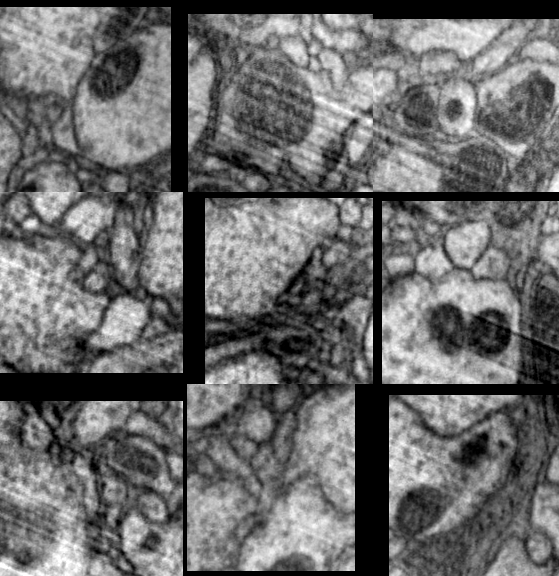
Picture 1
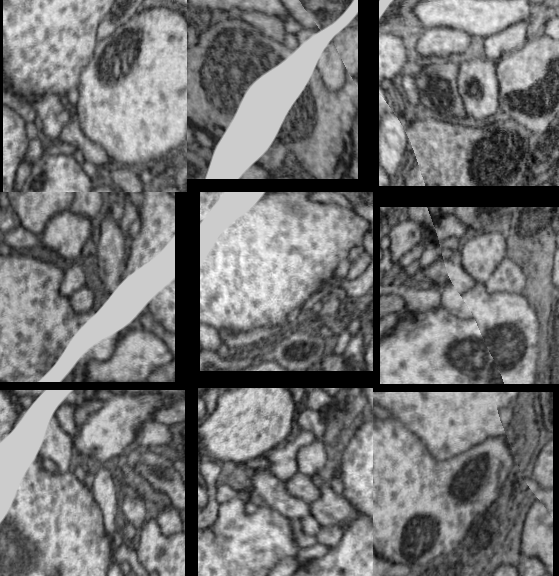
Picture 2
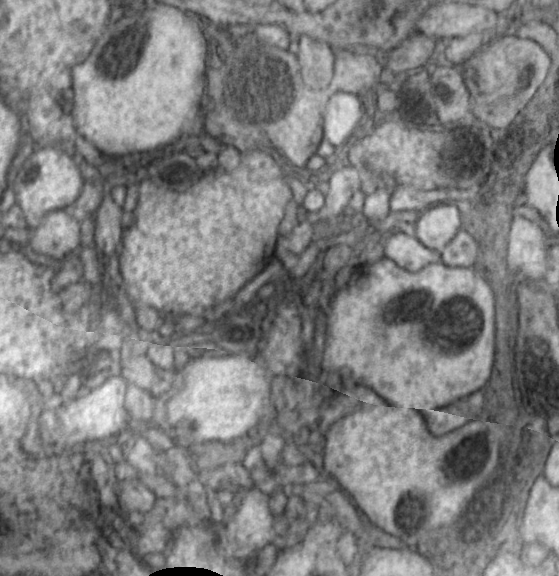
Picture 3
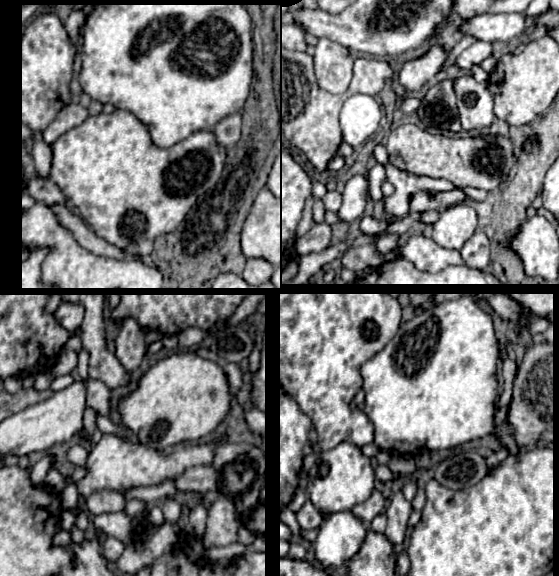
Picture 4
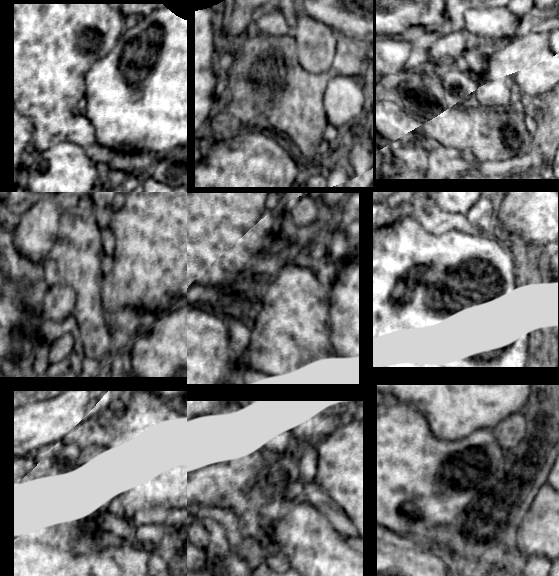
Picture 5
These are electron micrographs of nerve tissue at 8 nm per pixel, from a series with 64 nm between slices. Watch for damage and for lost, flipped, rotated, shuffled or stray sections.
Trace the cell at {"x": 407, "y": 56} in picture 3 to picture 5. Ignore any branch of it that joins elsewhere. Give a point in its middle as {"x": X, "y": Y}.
{"x": 389, "y": 56}

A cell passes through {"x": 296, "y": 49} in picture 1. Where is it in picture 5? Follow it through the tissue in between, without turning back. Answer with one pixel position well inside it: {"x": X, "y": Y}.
{"x": 274, "y": 24}

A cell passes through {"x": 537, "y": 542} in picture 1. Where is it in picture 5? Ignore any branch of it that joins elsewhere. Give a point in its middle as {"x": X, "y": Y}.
{"x": 537, "y": 572}

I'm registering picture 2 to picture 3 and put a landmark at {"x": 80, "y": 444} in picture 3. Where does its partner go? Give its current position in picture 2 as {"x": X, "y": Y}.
{"x": 82, "y": 468}

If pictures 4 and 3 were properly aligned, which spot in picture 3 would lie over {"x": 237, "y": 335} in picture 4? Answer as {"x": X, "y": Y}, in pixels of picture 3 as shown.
{"x": 235, "y": 324}

